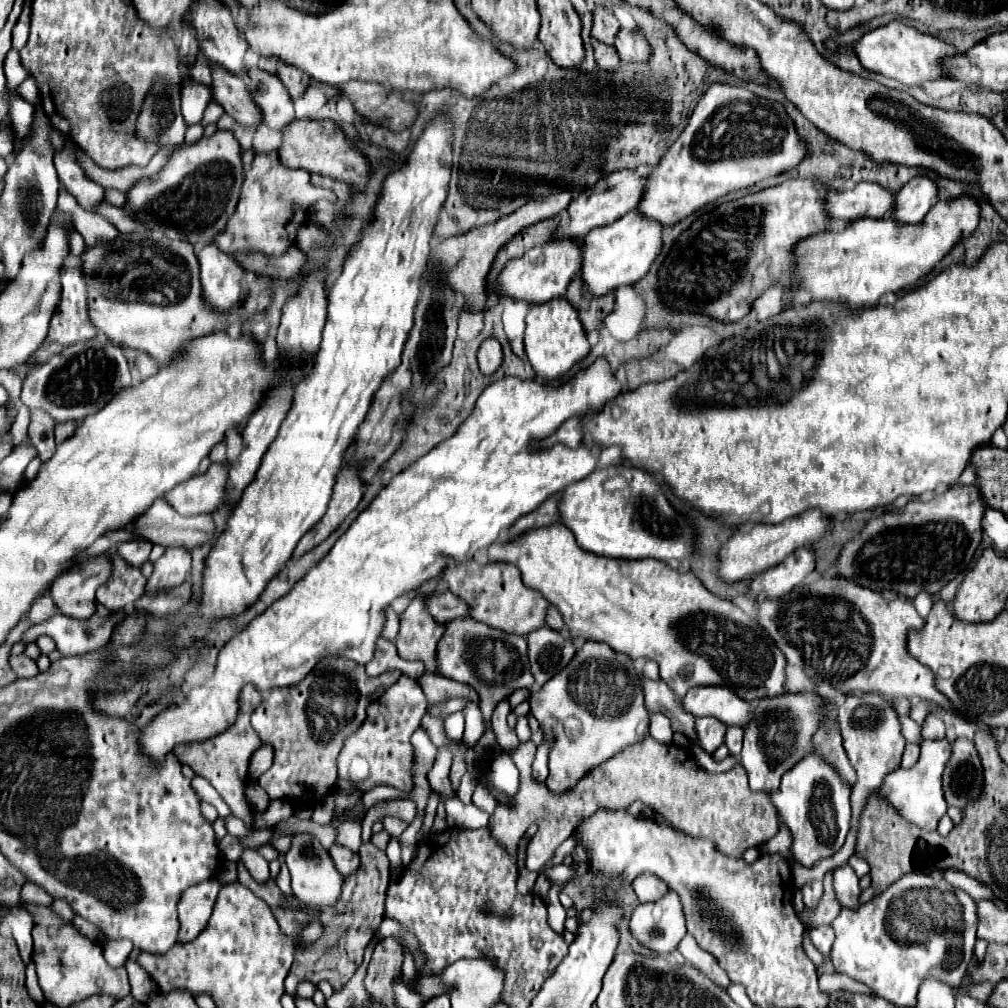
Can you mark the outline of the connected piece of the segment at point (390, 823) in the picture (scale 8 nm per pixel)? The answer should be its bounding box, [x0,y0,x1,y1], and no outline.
[382,817,408,837]

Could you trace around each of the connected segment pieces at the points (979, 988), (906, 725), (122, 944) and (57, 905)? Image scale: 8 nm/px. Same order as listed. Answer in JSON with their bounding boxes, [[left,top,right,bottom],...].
[[970,981,994,1001],[900,717,924,743],[104,939,132,967],[50,901,74,921]]

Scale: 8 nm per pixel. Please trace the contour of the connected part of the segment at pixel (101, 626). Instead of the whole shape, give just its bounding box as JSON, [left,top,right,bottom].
[22,611,124,657]

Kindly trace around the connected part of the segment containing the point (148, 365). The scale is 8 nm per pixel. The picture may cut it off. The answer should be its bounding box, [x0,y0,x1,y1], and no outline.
[130,351,160,379]

